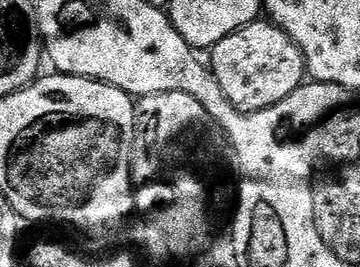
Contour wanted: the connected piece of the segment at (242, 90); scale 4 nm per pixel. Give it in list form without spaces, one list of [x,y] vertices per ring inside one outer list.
[[[268,19],[251,21],[246,27],[234,31],[234,35],[222,39],[222,43],[218,43],[211,49],[210,57],[212,57],[212,62],[210,61],[212,74],[220,84],[219,96],[225,97],[228,100],[225,102],[240,113],[257,113],[274,107],[282,103],[282,99],[289,97],[306,81],[302,51],[292,42],[290,35],[286,35],[286,31],[282,31]]]

